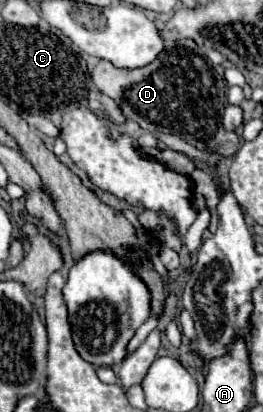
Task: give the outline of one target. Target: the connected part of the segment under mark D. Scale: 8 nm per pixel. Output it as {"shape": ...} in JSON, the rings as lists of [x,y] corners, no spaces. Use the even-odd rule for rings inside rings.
{"shape":[[[192,39],[176,41],[150,65],[138,69],[118,69],[110,61],[100,61],[94,67],[92,81],[100,93],[112,97],[120,105],[128,119],[136,121],[146,131],[174,133],[202,153],[216,153],[220,157],[230,157],[240,147],[238,135],[226,131],[220,121],[226,107],[224,77],[208,63],[208,57]]]}

